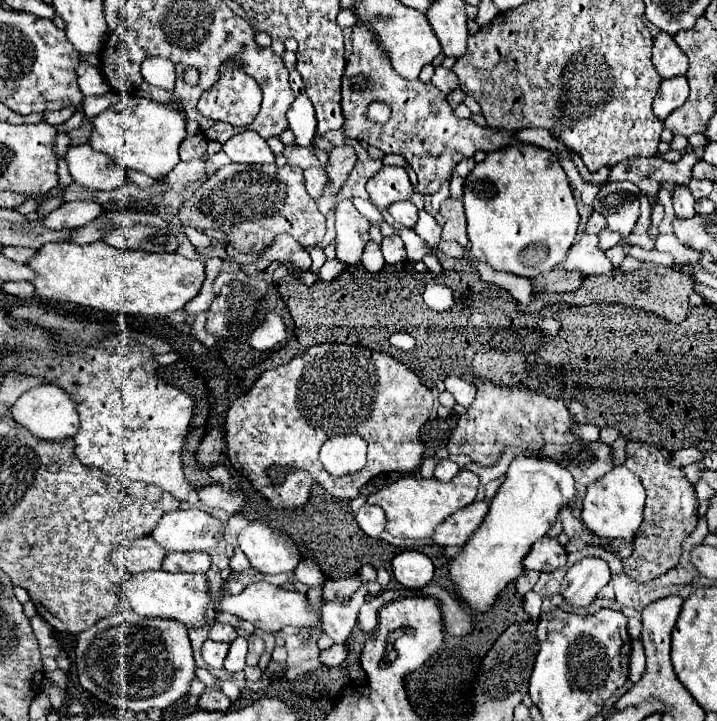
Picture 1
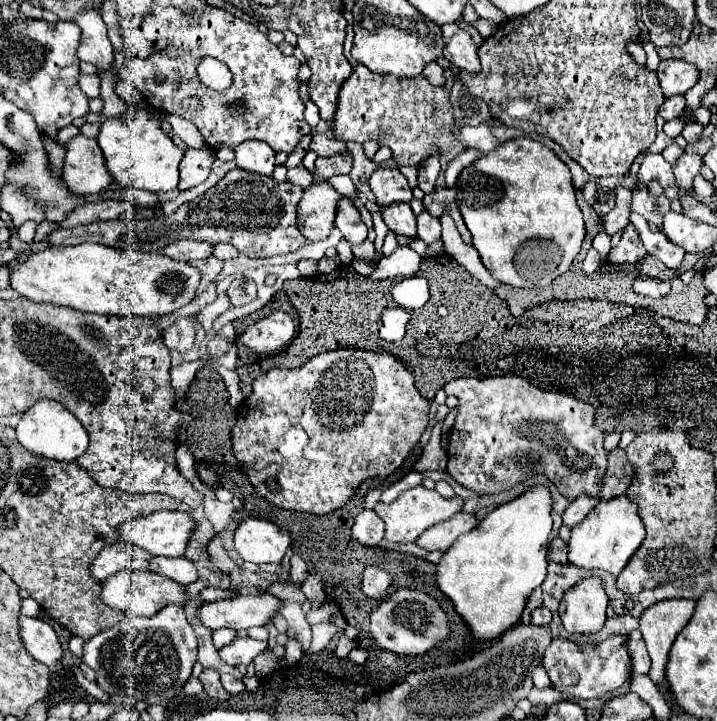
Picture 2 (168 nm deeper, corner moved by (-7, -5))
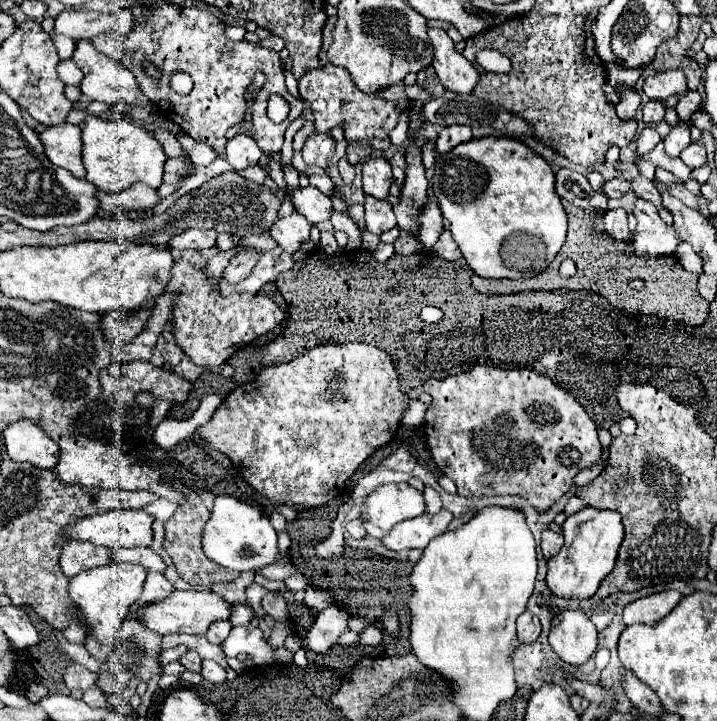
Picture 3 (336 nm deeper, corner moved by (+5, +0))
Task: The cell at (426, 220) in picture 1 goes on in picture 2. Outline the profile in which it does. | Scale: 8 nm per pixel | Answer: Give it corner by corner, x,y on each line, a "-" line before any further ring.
422,211
416,217
416,225
418,225
418,239
422,239
426,245
440,239
440,219
430,215
428,211

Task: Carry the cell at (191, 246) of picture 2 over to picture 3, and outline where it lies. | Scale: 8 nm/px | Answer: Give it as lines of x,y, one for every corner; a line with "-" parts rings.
192,228
192,230
186,230
182,232
180,236
172,238
166,248
176,248
176,250
208,250
216,244
216,232
214,230
198,230
198,228

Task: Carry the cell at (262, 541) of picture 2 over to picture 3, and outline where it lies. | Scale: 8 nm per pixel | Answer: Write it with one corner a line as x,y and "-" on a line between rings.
232,496
216,498
210,520
204,526
202,546
210,560
214,560
230,570
236,570
236,572
256,570
266,564
272,564
272,562
276,562
276,558
280,554
278,546
276,546
276,532
270,524
268,516
262,514
254,506
238,502

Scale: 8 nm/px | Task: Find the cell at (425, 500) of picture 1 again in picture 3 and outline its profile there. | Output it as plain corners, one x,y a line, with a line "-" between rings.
406,482
382,484
366,496
362,508
362,522
370,536
386,536
398,522
424,514
424,494

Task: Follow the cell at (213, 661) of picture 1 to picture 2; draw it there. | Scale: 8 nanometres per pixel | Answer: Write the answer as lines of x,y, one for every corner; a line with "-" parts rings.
236,637
236,641
232,641
230,645
226,645
224,649
220,649
220,657
224,663
228,665
250,665
254,661
254,657
262,651
266,651
266,641
256,641
250,637

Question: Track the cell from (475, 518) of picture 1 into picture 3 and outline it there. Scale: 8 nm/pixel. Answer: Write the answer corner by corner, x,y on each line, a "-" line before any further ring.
440,510
438,514
422,514
410,520
404,520
392,528
388,536
382,538
382,544
392,550
412,550
426,548
432,538
444,534
454,516
448,510

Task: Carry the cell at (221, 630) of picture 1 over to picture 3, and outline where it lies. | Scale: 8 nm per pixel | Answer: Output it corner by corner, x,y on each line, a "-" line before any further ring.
220,620
220,622
214,622
210,624
208,632
206,632
206,638
212,642
212,644
222,644
226,640
226,636
230,634
232,626
228,620

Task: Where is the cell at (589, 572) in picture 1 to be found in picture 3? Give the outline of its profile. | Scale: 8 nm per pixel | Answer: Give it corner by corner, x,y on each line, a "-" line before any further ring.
568,608
552,618
548,642
568,664
584,664
596,650
598,630
584,610

